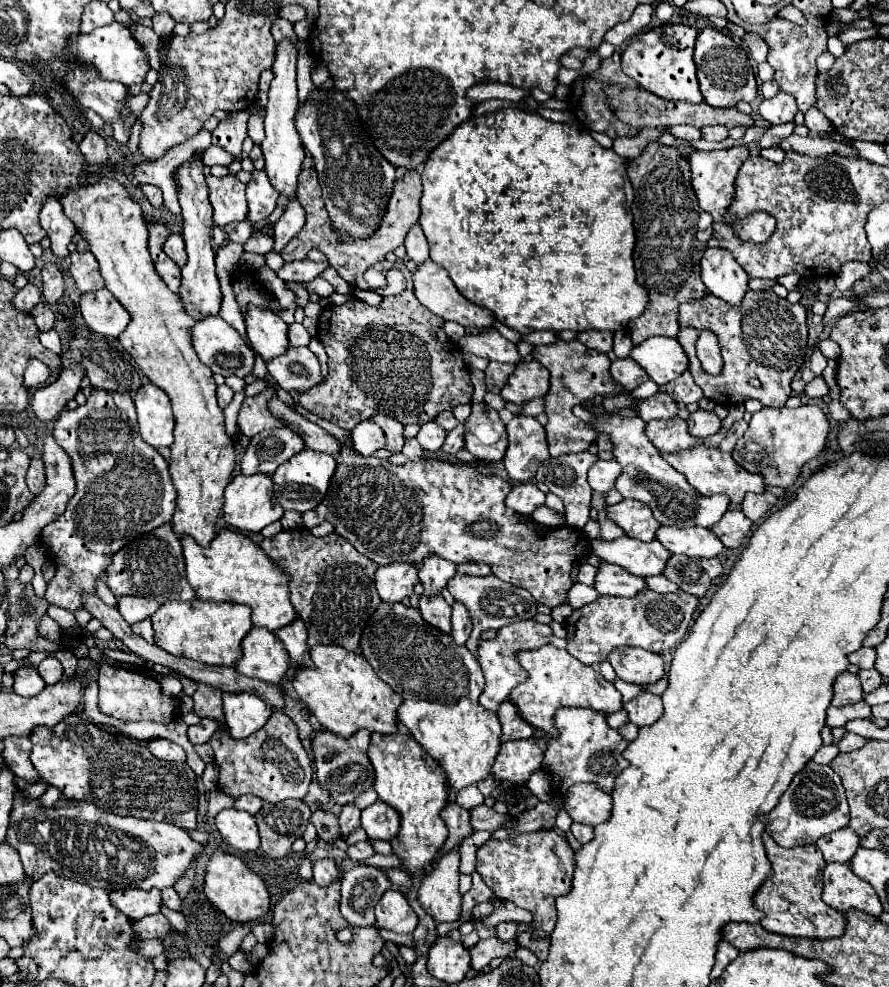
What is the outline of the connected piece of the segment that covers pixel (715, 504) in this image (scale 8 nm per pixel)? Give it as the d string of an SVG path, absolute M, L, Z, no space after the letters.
M605 411L597 415L589 425L597 433L605 433L613 443L613 457L621 465L621 475L615 481L615 489L623 495L623 499L635 499L651 507L653 517L661 525L675 525L675 527L713 527L721 515L727 511L729 499L725 495L713 495L703 497L699 491L695 491L683 475L679 475L665 459L659 455L659 451L653 447L653 443L645 435L645 421L639 417L621 417L613 411Z

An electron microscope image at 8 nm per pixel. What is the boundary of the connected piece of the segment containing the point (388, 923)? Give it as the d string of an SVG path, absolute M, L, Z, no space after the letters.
M389 889L381 901L375 905L377 927L389 929L395 933L413 933L419 919L401 891Z

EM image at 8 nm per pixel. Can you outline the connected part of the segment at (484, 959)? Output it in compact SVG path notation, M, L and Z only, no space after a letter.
M491 937L491 939L479 939L477 945L469 947L471 967L475 971L483 971L493 957L509 957L515 949L517 949L515 941L499 943L499 939L495 939L495 937Z

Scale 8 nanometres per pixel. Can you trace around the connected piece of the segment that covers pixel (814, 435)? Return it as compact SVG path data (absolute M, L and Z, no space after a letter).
M801 405L797 409L763 407L751 417L749 429L739 439L739 443L735 443L731 455L749 473L761 471L765 485L777 485L787 489L795 483L795 477L801 471L801 467L823 451L827 433L829 421L817 405Z

